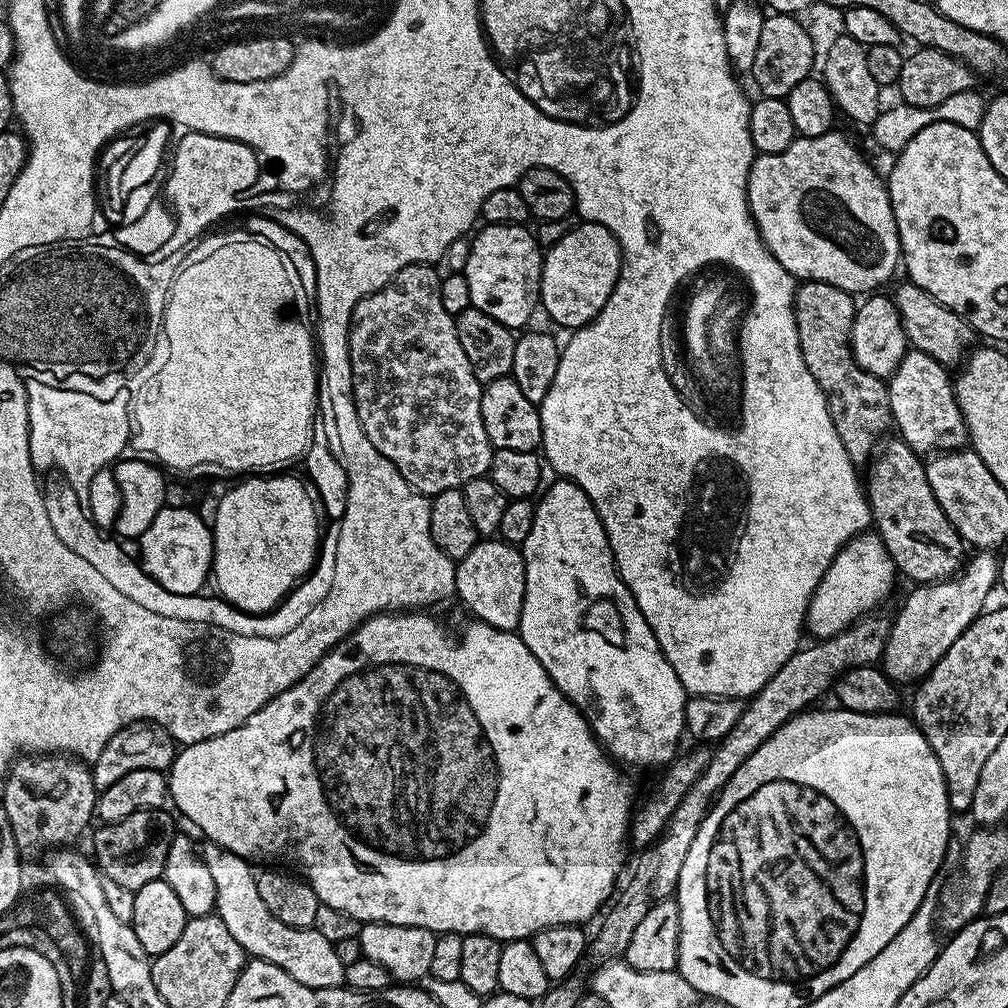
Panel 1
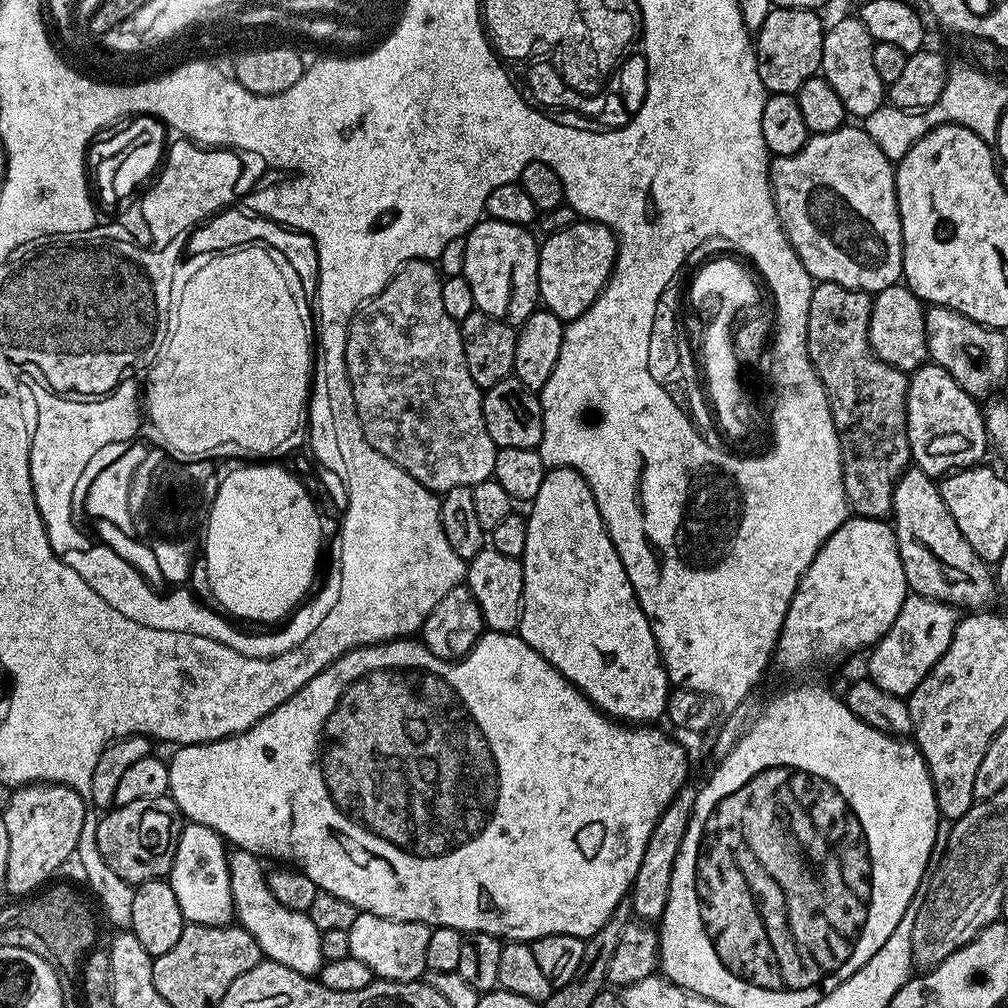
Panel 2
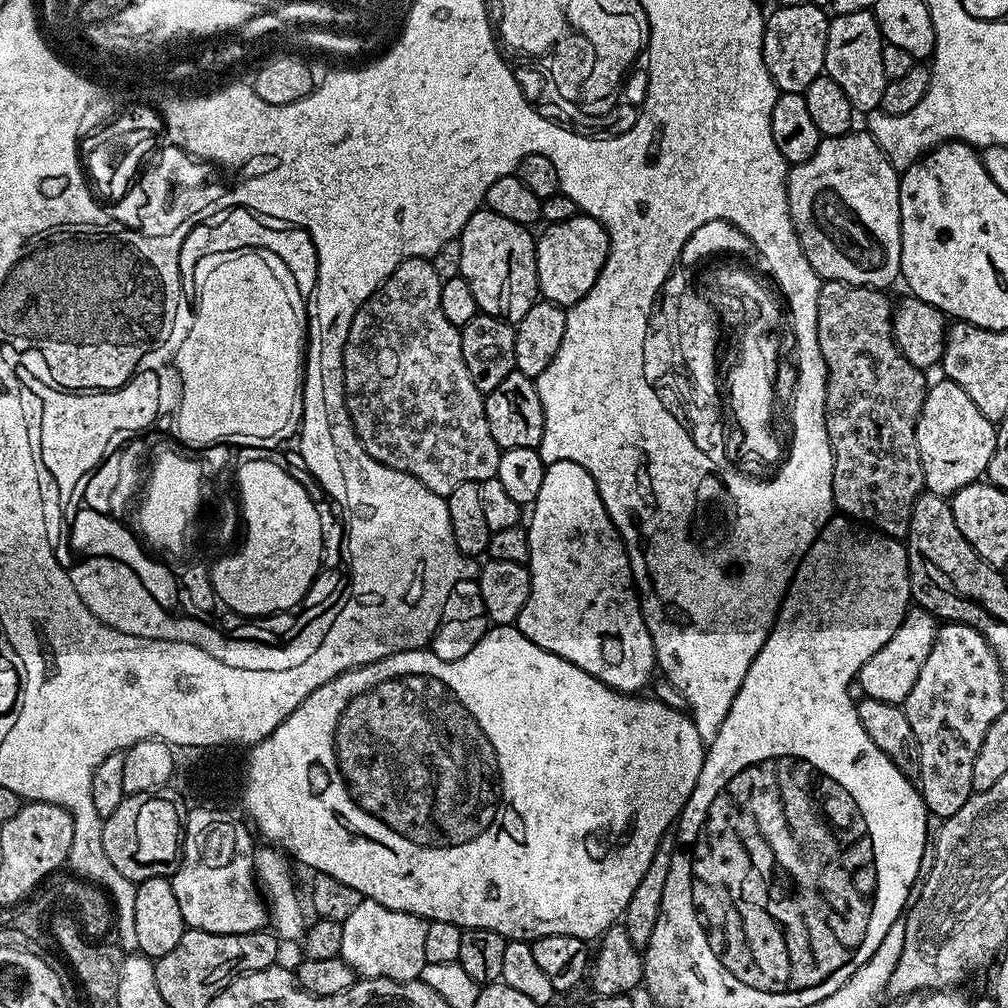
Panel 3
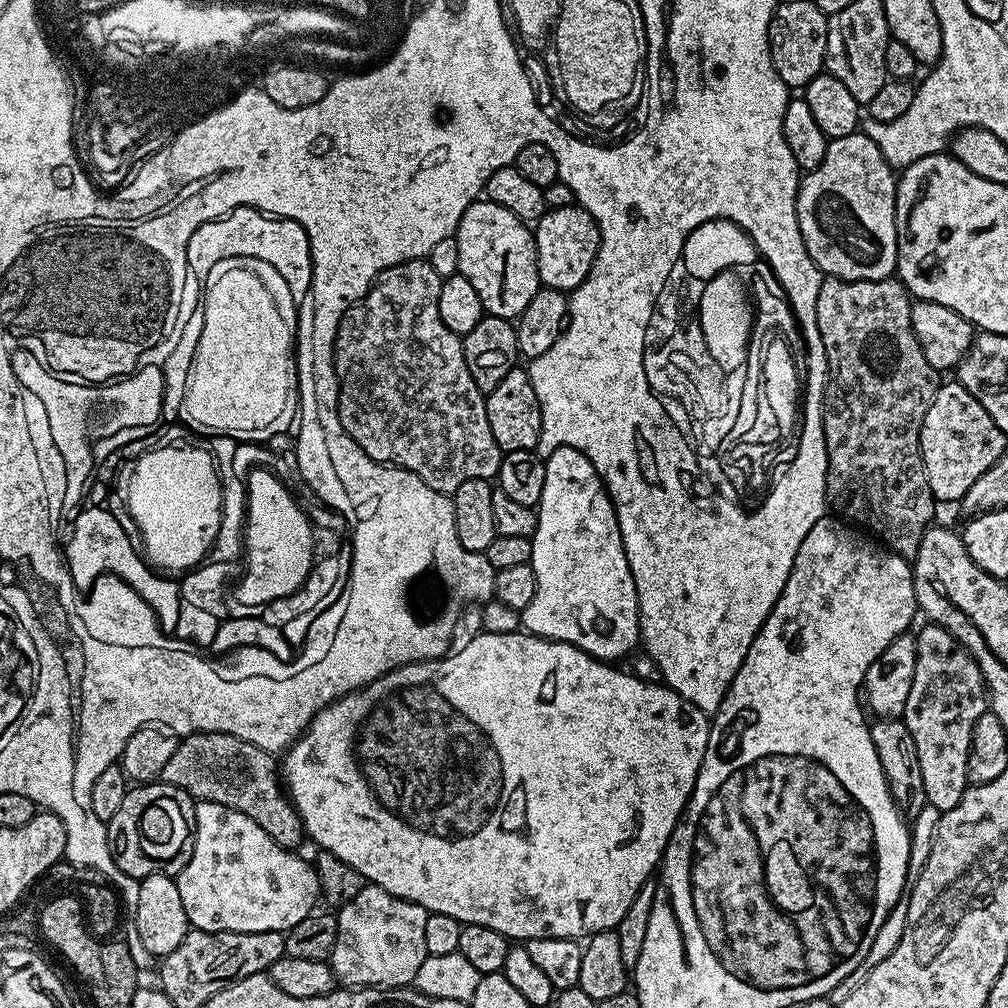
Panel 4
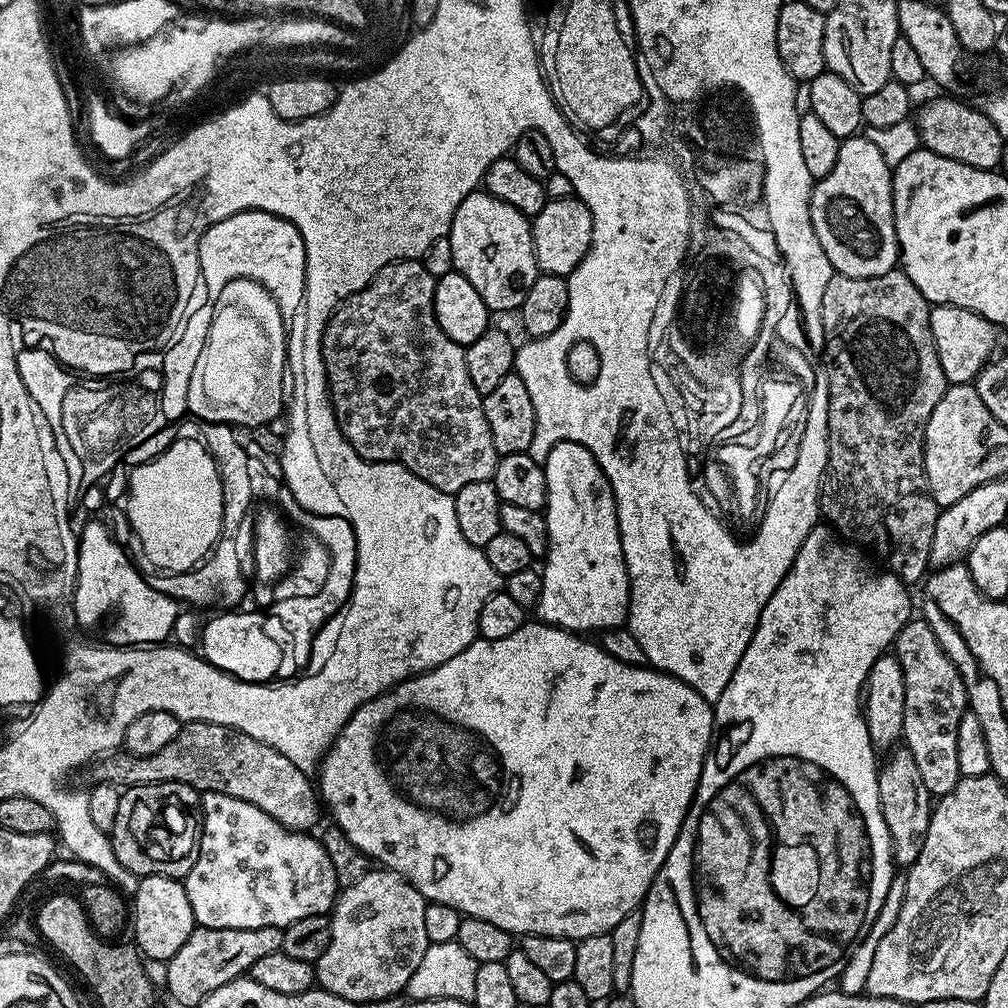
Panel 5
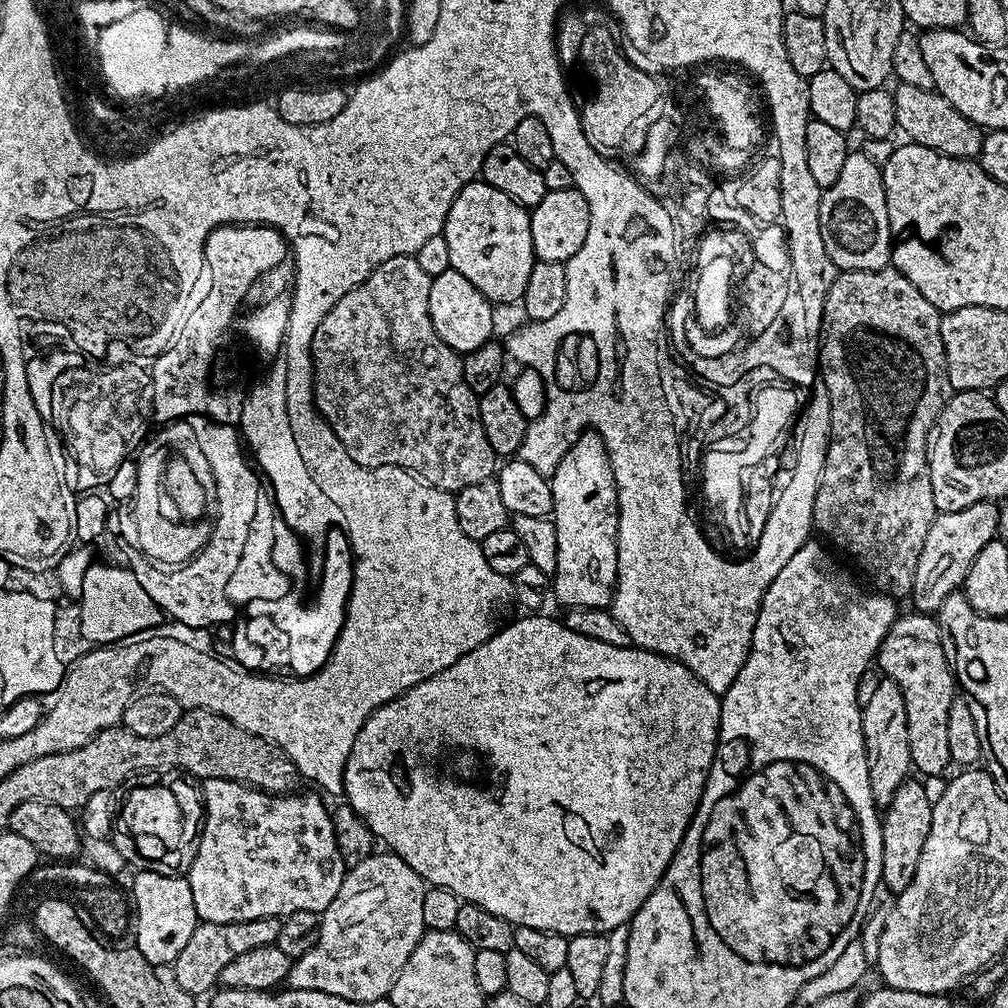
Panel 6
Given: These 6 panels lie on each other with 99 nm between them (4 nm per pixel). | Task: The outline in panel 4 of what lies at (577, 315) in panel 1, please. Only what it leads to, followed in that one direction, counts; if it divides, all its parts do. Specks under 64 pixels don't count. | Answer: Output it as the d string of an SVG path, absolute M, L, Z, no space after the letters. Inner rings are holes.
M571 204L565 208L550 208L541 220L535 221L536 261L541 285L571 294L590 274L600 245L600 231L594 218L584 208Z

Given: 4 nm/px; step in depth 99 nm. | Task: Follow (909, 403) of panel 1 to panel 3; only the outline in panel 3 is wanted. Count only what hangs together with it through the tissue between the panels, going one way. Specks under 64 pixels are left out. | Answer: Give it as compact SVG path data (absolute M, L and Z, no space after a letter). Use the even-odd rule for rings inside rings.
M940 378L940 381L929 387L920 416L916 419L916 441L918 442L918 454L924 471L924 487L935 496L950 498L962 486L977 483L987 473L988 463L994 454L996 445L997 425L970 402L970 394L962 390L953 380Z

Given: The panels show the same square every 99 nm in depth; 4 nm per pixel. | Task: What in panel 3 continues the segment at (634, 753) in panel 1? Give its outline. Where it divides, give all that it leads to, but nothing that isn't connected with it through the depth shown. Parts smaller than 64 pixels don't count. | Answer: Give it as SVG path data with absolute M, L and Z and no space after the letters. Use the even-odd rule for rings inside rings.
M554 462L547 465L542 478L542 490L538 490L538 498L535 504L531 505L530 512L532 512L532 521L527 521L526 524L530 538L530 558L527 565L528 572L532 576L532 585L530 586L530 598L526 598L526 606L522 606L522 614L518 614L515 627L520 629L523 636L530 638L530 642L534 642L534 646L542 646L542 650L550 650L550 654L558 654L558 658L566 658L570 662L574 662L574 666L586 670L586 674L594 674L594 678L598 678L614 690L636 694L647 689L656 668L656 655L650 638L650 630L646 630L646 622L640 612L640 597L632 578L632 567L628 561L628 551L624 548L624 540L620 536L620 531L614 526L614 522L598 494L598 486L594 482L594 478L590 478L590 474L586 470L582 470L582 466L578 466L578 462Z

